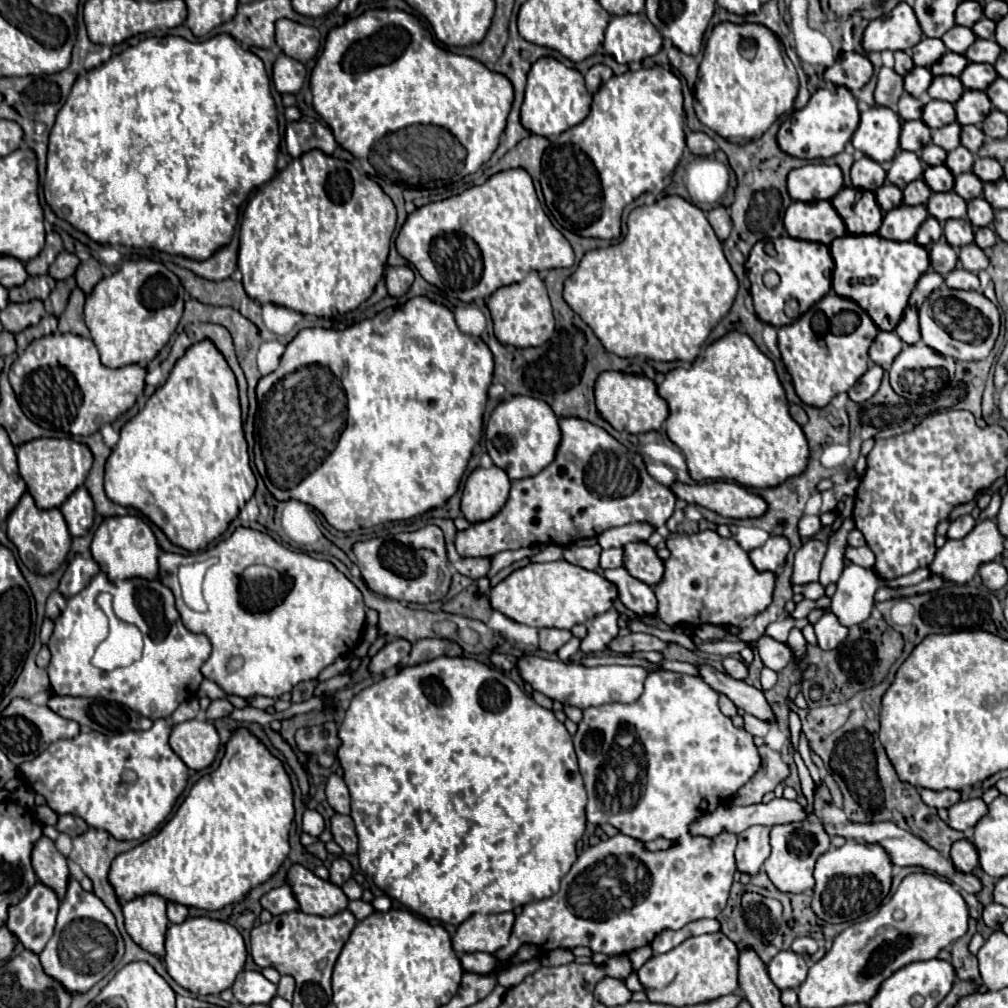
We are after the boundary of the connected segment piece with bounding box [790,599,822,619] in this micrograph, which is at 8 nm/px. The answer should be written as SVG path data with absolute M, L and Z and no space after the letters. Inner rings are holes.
M804 599L804 601L800 601L800 603L796 605L796 609L794 609L794 613L790 613L790 617L794 617L794 619L804 619L806 613L810 611L808 607L818 609L818 607L822 607L822 605L820 605L818 601L808 601L808 599Z

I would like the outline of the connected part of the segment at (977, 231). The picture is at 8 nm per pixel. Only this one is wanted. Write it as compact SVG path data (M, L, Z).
M974 227L974 243L980 249L988 249L996 243L996 233L992 231L992 227Z

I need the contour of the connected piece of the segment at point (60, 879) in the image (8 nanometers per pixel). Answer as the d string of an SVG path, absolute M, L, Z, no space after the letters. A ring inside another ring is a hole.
M42 837L34 851L32 851L32 867L38 875L38 881L50 887L56 897L62 901L68 889L68 859L54 847L54 841L48 837Z

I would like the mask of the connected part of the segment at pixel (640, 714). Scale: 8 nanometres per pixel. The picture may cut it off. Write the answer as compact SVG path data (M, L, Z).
M672 671L648 673L644 693L632 705L610 703L584 709L584 719L578 723L572 739L588 791L588 821L594 825L610 823L622 835L638 841L664 837L676 845L686 843L694 837L690 827L720 803L730 801L760 767L760 753L752 735L746 729L734 727L732 719L718 709L718 693L700 677Z

